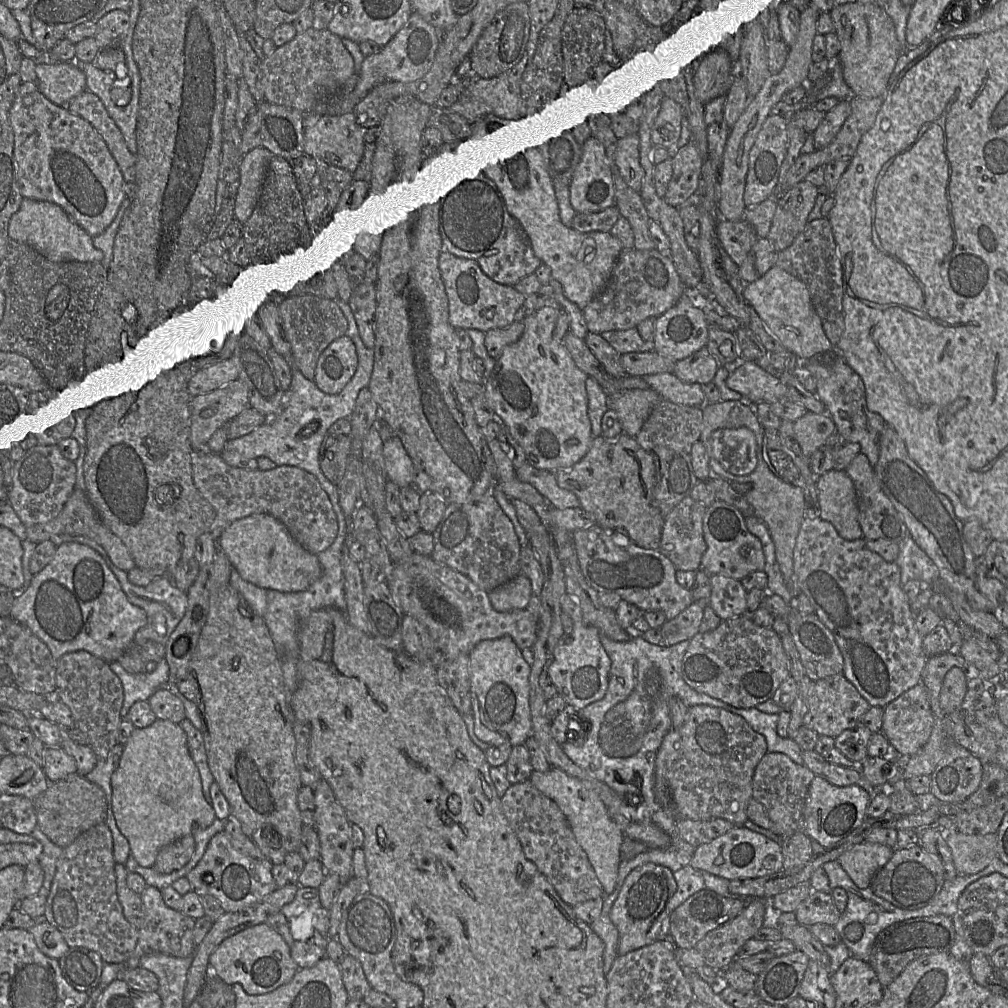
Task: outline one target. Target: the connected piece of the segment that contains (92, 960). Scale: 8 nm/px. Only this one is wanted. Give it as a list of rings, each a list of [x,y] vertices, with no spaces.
[[[69,947],[58,962],[66,980],[79,991],[92,991],[100,984],[104,961],[99,953],[85,947]]]

